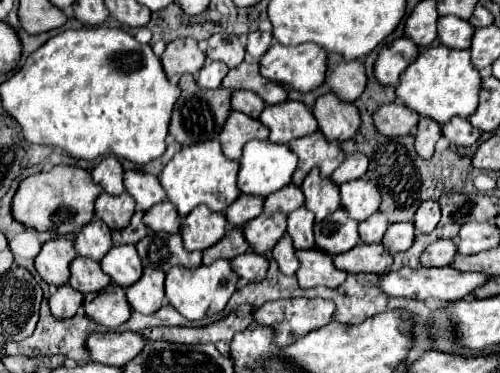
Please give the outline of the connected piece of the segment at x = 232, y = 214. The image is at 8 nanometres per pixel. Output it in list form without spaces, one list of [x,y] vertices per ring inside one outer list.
[[[240,194],[238,200],[226,210],[226,218],[232,226],[244,226],[252,218],[260,216],[264,208],[264,198],[256,198],[254,194]]]

